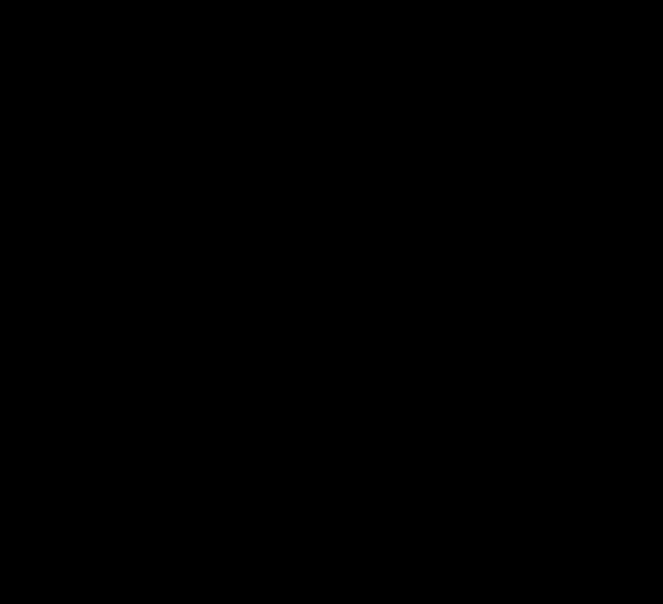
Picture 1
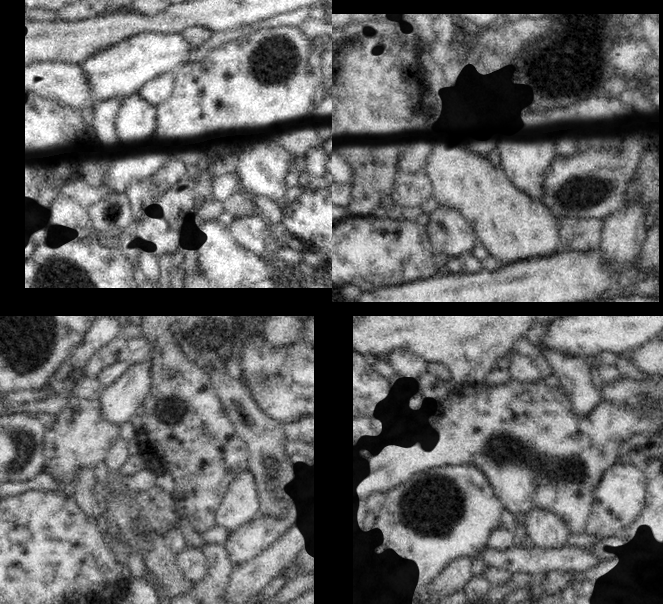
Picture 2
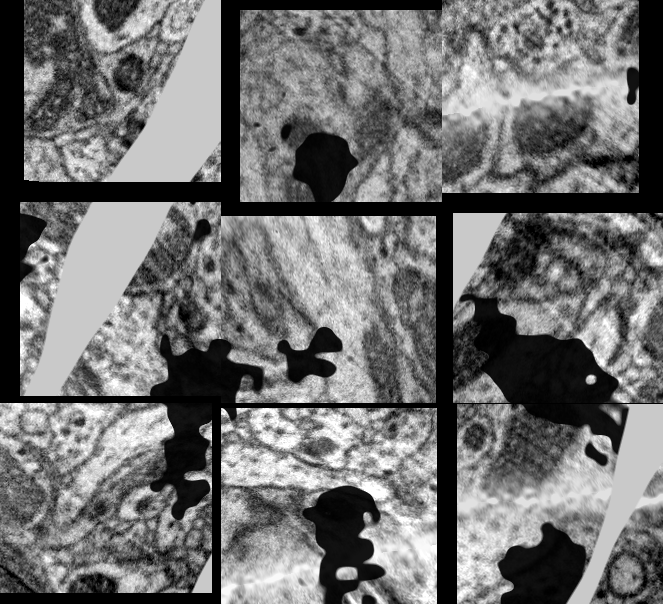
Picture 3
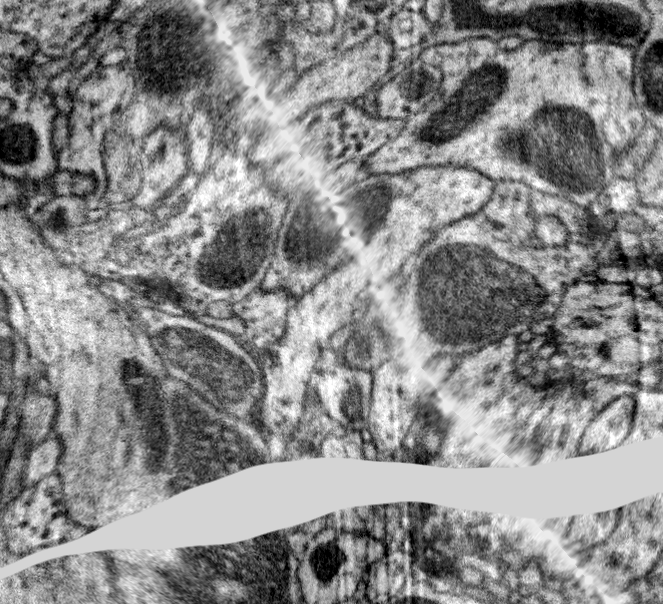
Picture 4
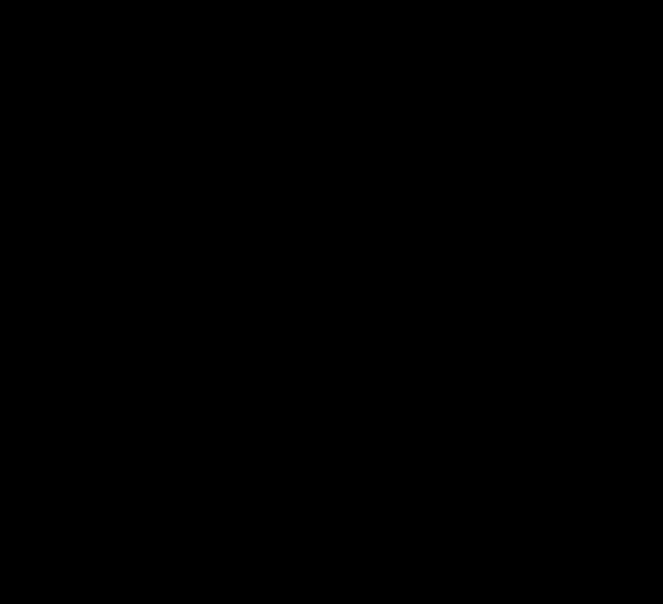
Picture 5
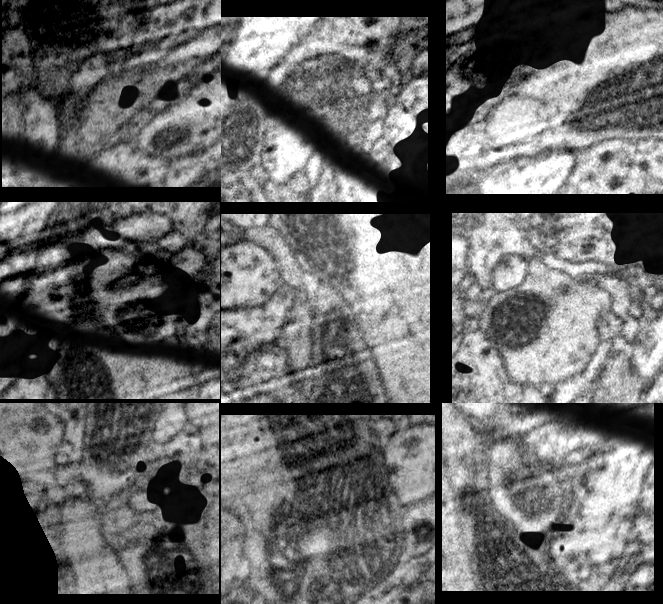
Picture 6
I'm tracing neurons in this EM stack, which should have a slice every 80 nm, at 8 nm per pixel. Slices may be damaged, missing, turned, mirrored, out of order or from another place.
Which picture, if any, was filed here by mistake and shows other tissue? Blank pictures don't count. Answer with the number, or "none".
2

